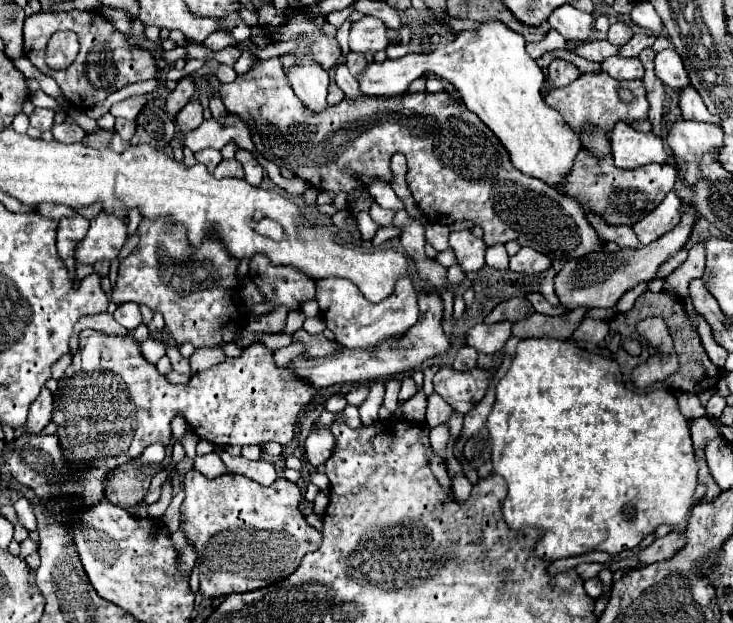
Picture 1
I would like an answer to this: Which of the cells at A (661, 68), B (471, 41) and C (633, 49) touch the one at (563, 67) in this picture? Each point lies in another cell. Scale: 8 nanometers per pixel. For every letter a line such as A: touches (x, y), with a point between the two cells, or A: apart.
A: apart
B: touches (541, 90)
C: apart

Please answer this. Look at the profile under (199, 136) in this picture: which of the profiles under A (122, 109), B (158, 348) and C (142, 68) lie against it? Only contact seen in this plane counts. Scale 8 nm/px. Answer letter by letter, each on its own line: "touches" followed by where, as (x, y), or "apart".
A: apart
B: apart
C: apart

